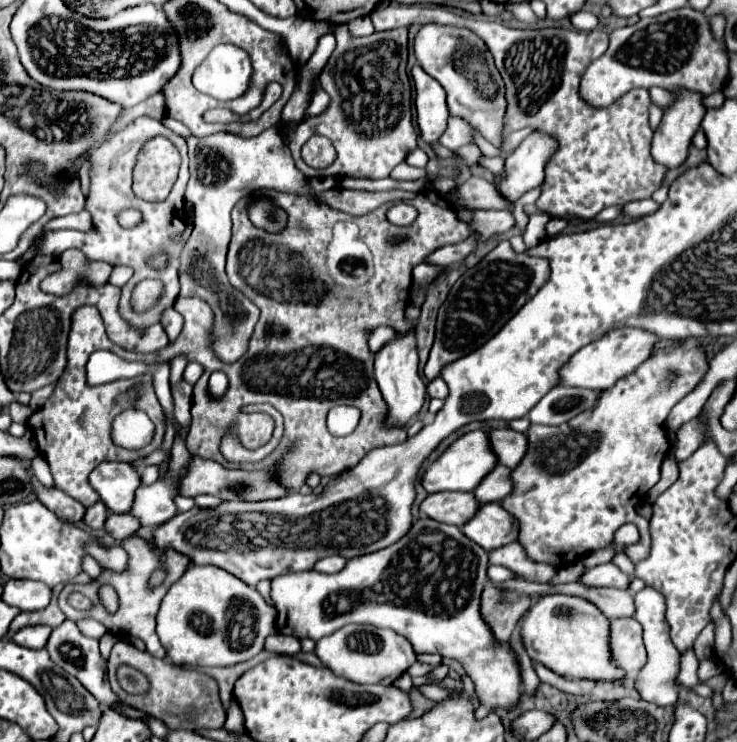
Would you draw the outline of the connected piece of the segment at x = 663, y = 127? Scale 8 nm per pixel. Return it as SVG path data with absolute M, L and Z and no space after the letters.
M677 91L677 103L665 109L659 131L653 135L651 157L655 163L667 169L677 169L685 163L691 139L705 115L701 99L701 95L683 95L683 91Z

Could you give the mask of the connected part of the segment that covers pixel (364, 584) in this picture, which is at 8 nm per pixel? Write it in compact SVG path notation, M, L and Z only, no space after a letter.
M419 515L413 521L411 531L407 531L399 543L393 543L381 551L367 553L347 561L347 567L339 573L319 573L315 569L295 573L295 575L281 575L271 581L271 599L279 613L277 629L283 635L293 635L297 639L313 639L319 641L335 633L337 629L349 623L365 623L375 627L389 627L399 635L407 637L415 649L415 653L439 653L441 657L457 659L463 663L465 671L475 681L475 689L479 695L479 709L475 711L477 719L487 717L493 709L501 707L515 707L519 701L519 665L515 661L513 651L509 645L499 647L497 639L493 637L491 629L479 615L479 599L483 585L487 581L487 551L467 539L463 531L455 525L439 523L429 519L427 515Z

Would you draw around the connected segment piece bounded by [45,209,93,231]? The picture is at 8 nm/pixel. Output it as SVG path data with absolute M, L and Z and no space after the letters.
M83 209L77 215L67 215L67 217L57 217L51 223L47 223L45 229L77 229L77 231L91 231L91 215Z

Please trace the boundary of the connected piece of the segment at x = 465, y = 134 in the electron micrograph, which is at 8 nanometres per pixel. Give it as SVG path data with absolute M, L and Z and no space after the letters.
M449 117L447 131L439 137L439 143L451 151L457 151L461 145L473 143L473 127L459 117Z

